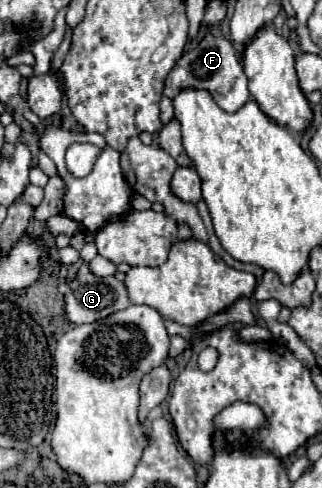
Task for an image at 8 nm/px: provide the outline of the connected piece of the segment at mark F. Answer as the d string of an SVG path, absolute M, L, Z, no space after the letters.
M209 28L207 34L197 42L195 48L187 50L179 62L173 66L165 80L165 90L163 94L173 98L181 88L205 88L211 92L215 102L225 110L225 112L235 112L239 110L247 100L249 100L249 88L247 88L247 76L241 68L241 62L237 58L237 52L223 36L219 28Z

